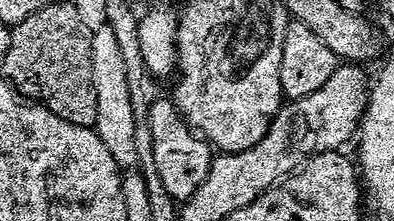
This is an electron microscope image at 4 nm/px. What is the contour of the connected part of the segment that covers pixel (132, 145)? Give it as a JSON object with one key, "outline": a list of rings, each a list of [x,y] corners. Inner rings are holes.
{"outline":[[[93,29],[91,39],[91,75],[95,87],[95,107],[97,108],[96,130],[103,147],[111,151],[118,166],[133,167],[137,161],[137,117],[133,114],[133,93],[129,90],[129,65],[121,50],[122,38],[112,29]]]}

